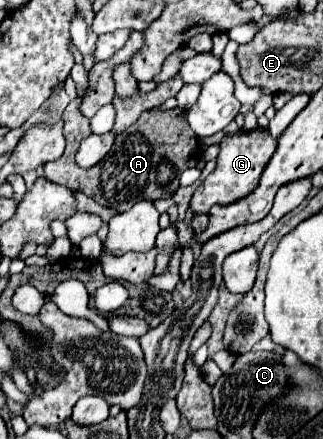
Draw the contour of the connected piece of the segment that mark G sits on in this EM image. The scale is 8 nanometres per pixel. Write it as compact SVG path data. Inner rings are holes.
M256 129L250 133L238 131L230 135L228 139L224 139L220 143L220 155L218 155L216 169L204 179L204 183L192 195L192 201L190 201L192 211L200 215L200 213L208 213L214 205L232 205L244 199L248 193L252 193L258 187L262 171L266 169L274 151L276 151L276 141L264 129Z

